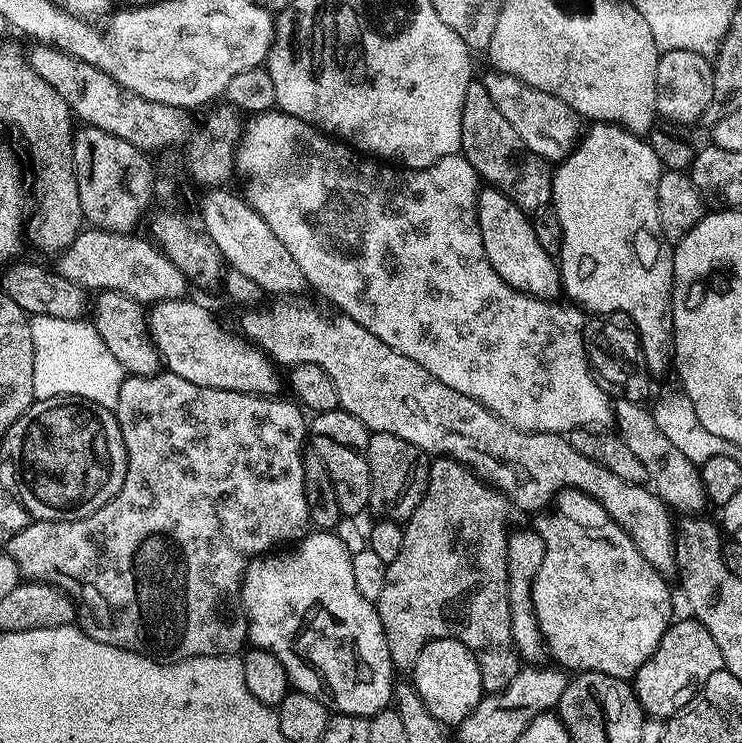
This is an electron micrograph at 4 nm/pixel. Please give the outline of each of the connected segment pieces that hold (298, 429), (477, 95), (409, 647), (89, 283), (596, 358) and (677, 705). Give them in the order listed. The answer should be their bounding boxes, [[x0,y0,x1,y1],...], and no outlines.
[[6,370,310,662],[460,78,553,214],[378,458,522,693],[54,227,190,306],[582,314,650,404],[635,618,724,717]]

